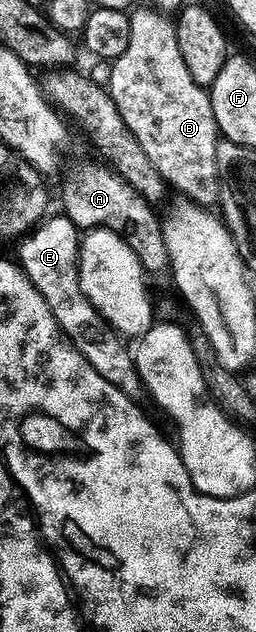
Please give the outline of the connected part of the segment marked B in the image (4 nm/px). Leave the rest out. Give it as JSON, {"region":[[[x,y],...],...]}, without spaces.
{"region":[[[129,47],[115,61],[110,63],[111,75],[105,79],[105,85],[111,91],[113,104],[121,112],[121,120],[133,132],[137,144],[145,148],[149,160],[157,167],[157,172],[166,180],[172,191],[180,190],[194,205],[211,208],[222,199],[222,178],[219,176],[217,148],[221,135],[213,116],[210,93],[196,84],[185,68],[181,48],[177,50],[131,50]]]}

